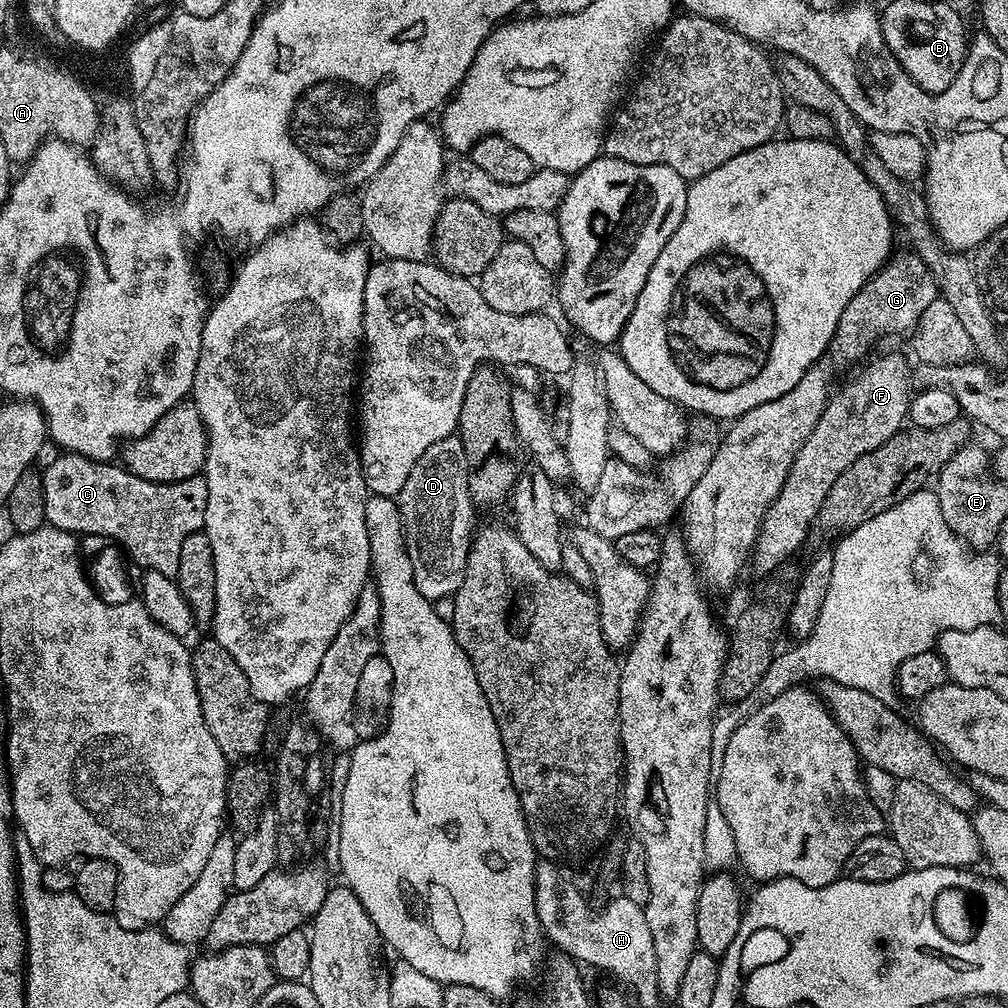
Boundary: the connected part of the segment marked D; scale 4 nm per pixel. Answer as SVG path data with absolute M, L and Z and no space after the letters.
M456 434L447 436L442 442L434 442L414 462L414 470L410 470L410 478L406 478L406 486L402 486L398 497L414 586L418 586L422 598L433 602L455 596L466 574L474 535L474 505L468 489L468 473L462 442Z

